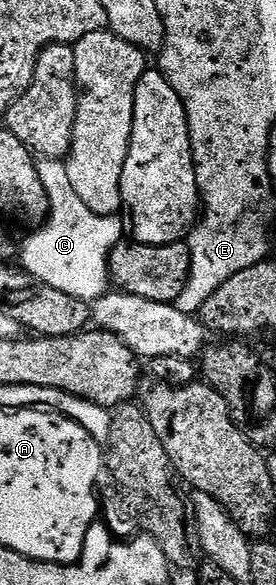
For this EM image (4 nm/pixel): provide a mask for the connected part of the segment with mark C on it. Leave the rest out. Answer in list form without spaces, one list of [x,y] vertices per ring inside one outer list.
[[[39,159],[37,164],[41,184],[44,185],[45,193],[48,194],[51,210],[45,224],[31,233],[33,235],[29,236],[22,243],[20,251],[18,248],[17,259],[19,255],[22,265],[29,274],[34,276],[33,279],[36,282],[47,284],[51,288],[68,293],[71,297],[77,297],[78,300],[94,303],[101,296],[105,295],[110,288],[108,257],[111,255],[112,248],[119,242],[122,242],[124,238],[124,220],[122,223],[120,216],[106,216],[93,213],[93,209],[89,209],[89,205],[85,205],[85,201],[81,201],[81,197],[77,197],[77,192],[73,190],[73,185],[69,182],[66,162],[57,159]]]

